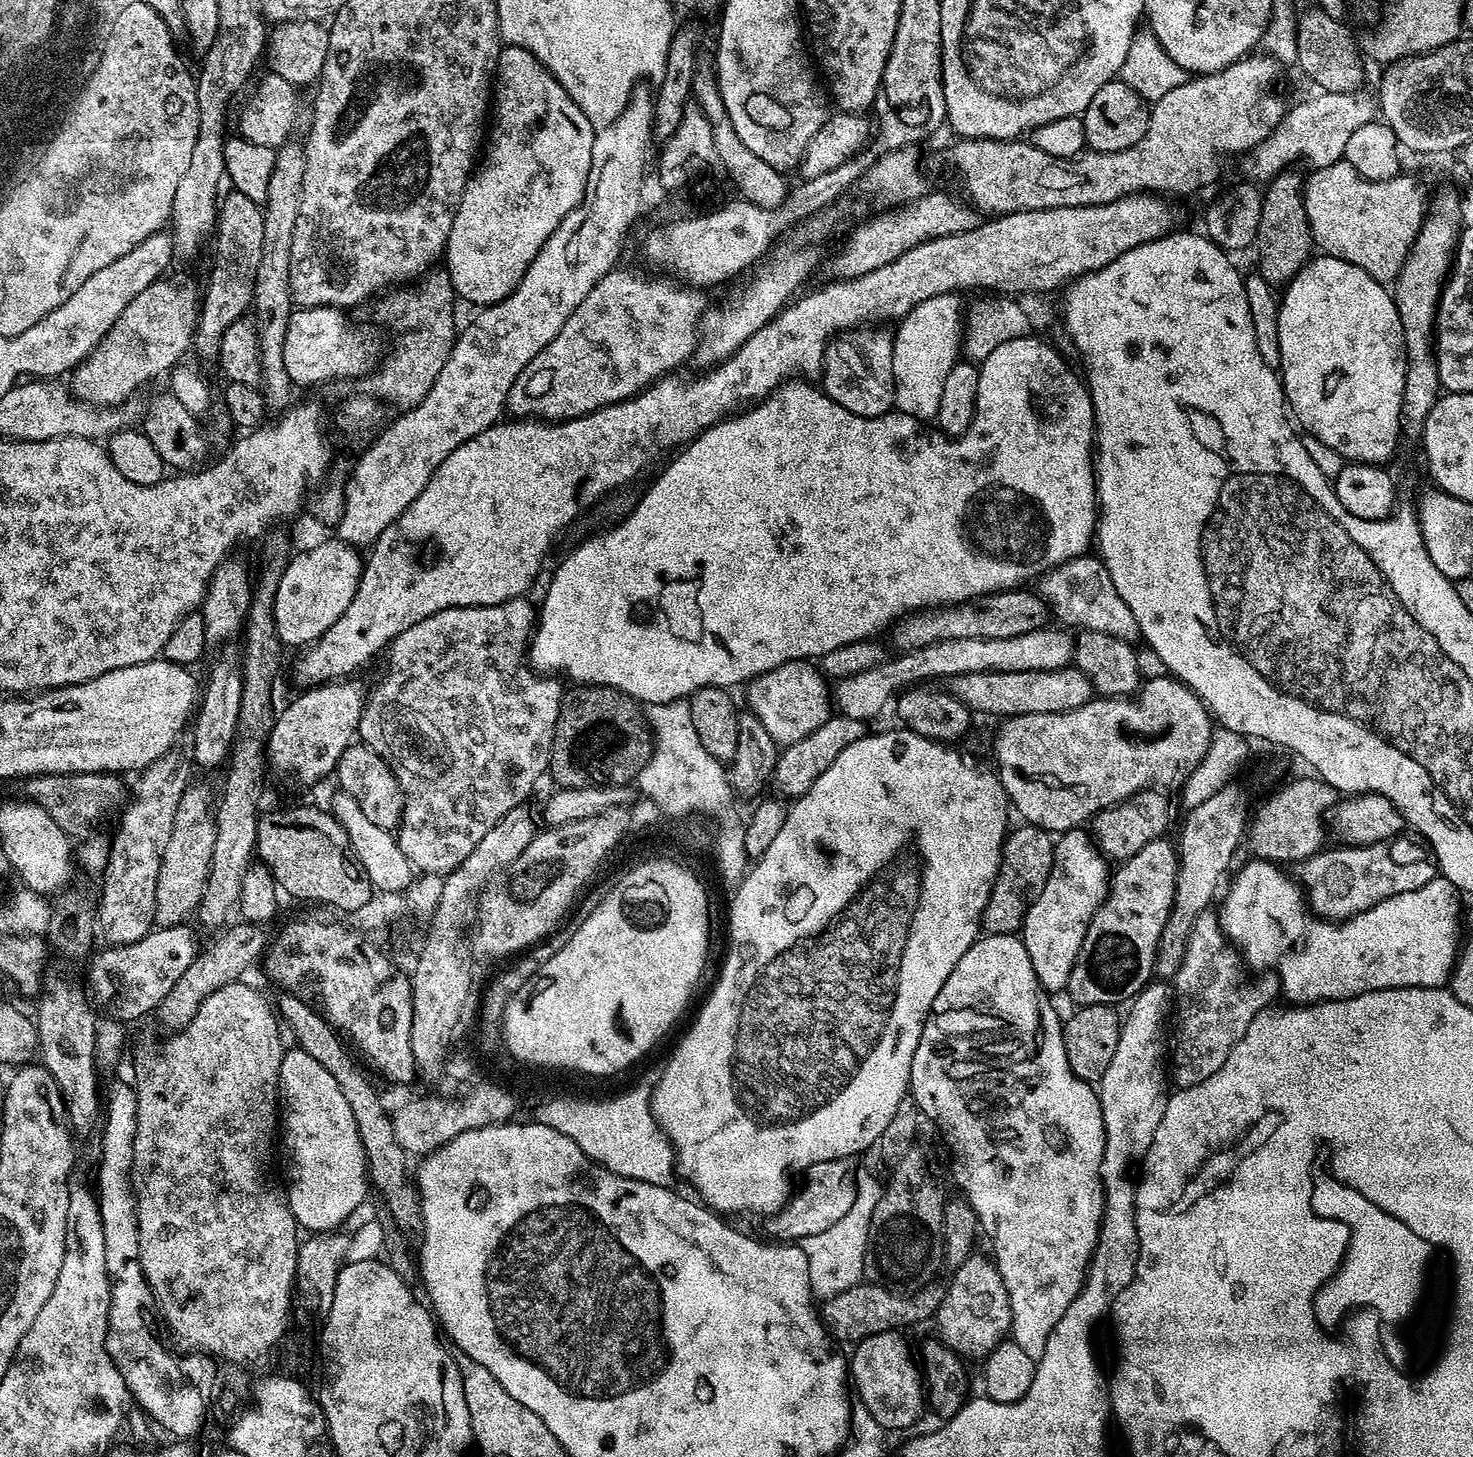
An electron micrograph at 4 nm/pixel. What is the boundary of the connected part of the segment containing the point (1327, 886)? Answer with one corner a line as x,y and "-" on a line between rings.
1387,843
1372,844
1372,845
1362,845
1360,847
1351,847
1351,846
1337,846
1330,850
1330,848
1318,851
1311,856
1308,860
1301,860
1295,865
1296,872
1294,871
1295,879
1298,881
1301,888
1304,889
1306,893
1306,899
1308,902
1308,907
1319,919
1330,920
1333,922
1339,922
1342,920
1348,920
1352,916
1357,916
1362,914
1366,910
1370,910
1370,906
1378,906
1378,902
1382,902
1386,898
1394,898
1394,894
1406,894
1406,890
1418,890
1418,886
1426,886
1426,882
1430,882
1438,874
1438,868
1431,859
1428,860
1408,860
1405,864
1399,864
1398,861
1392,857
1392,852

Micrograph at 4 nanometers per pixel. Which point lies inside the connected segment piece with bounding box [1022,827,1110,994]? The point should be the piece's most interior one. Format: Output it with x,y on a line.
1057,921

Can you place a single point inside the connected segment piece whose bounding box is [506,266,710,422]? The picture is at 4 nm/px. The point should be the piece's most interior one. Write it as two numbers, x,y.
631,330

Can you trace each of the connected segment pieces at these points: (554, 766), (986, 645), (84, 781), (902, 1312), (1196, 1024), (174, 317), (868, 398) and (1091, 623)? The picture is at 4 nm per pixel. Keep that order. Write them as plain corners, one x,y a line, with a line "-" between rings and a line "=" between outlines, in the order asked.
585,684
565,691
558,710
558,722
552,739
552,754
548,757
548,772
560,788
588,785
631,785
646,766
653,752
653,733
645,721
641,705
624,692
601,684
=
1045,626
1030,634
1018,634
1012,638
950,638
942,642
932,642
930,646
899,653
894,656
894,660
887,659
862,674
847,676
839,681
834,688
835,707
836,704
840,707
837,708
839,715
872,722
887,704
889,707
890,701
897,693
921,682
940,682
949,676
975,672
1067,668
1073,663
1073,633
1060,626
1052,627
=
73,772
70,776
30,776
23,781
23,795
42,806
46,814
50,814
50,818
54,818
54,822
58,822
69,837
78,838
91,833
95,829
92,827
106,812
115,810
120,780
119,775
103,772
=
868,1282
855,1284
850,1290
842,1290
842,1294
827,1297
823,1301
822,1323
837,1341
852,1340
859,1342
867,1336
905,1330
911,1324
924,1320
935,1313
940,1304
940,1296
932,1290
920,1290
915,1294
905,1294
900,1290
893,1290
883,1286
873,1286
=
1209,910
1204,912
1194,922
1194,926
1190,930
1190,938
1186,942
1186,954
1182,958
1182,962
1178,966
1174,977
1174,1028
1176,1024
1176,1033
1170,1036
1170,1080
1177,1089
1189,1088
1190,1086
1198,1086
1198,1082
1206,1082
1206,1078
1210,1078
1210,1074
1217,1072
1222,1066
1222,1062
1226,1062
1226,1058
1230,1058
1230,1050
1234,1050
1234,1046
1238,1046
1238,1042
1242,1038
1242,1034
1246,1034
1246,1026
1250,1026
1250,1022
1258,1015
1259,1012
1265,1011
1269,1007
1268,1004
1275,996
1278,996
1278,980
1275,975
1264,974
1257,984
1240,984
1240,968
1242,969
1242,957
1236,951
1233,945
1229,944
1227,936
1220,928
1220,918
1215,911
=
169,278
156,280
142,294
138,294
131,300
130,306
118,314
118,322
102,338
95,350
88,357
72,369
70,373
70,391
77,400
83,400
85,404
94,404
98,408
115,408
123,405
123,400
128,399
139,390
143,384
156,380
160,375
171,373
177,364
185,359
184,356
194,344
194,325
198,315
198,292
188,284
175,284
=
865,326
859,330
849,330
841,332
835,338
829,340
828,349
824,352
824,370
822,373
822,391
834,402
838,402
838,406
842,406
846,410
850,410
856,416
881,416
884,412
893,411
896,403
896,380
892,377
892,337
891,331
883,332
880,326
=
1085,554
1062,562
1039,577
1039,584
1039,595
1048,601
1051,615
1055,619
1057,616
1061,625
1071,626
1076,630
1101,631
1102,634
1129,642
1141,639
1140,627
1134,614
1130,614
1130,606
1122,602
1118,590
1114,590
1114,578
1110,578
1110,570
1106,570
1104,561
1095,555

